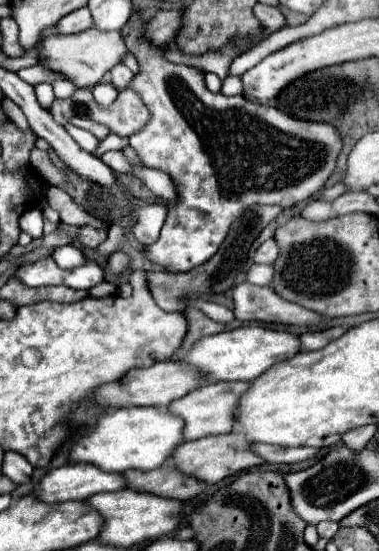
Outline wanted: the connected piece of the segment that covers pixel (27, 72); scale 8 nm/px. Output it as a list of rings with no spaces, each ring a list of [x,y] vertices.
[[[34,65],[34,67],[30,67],[30,69],[22,69],[22,71],[18,71],[18,75],[20,75],[26,83],[30,83],[30,85],[52,83],[52,81],[60,79],[58,73],[54,73],[54,71],[46,69],[46,67],[42,67],[42,65]]]

